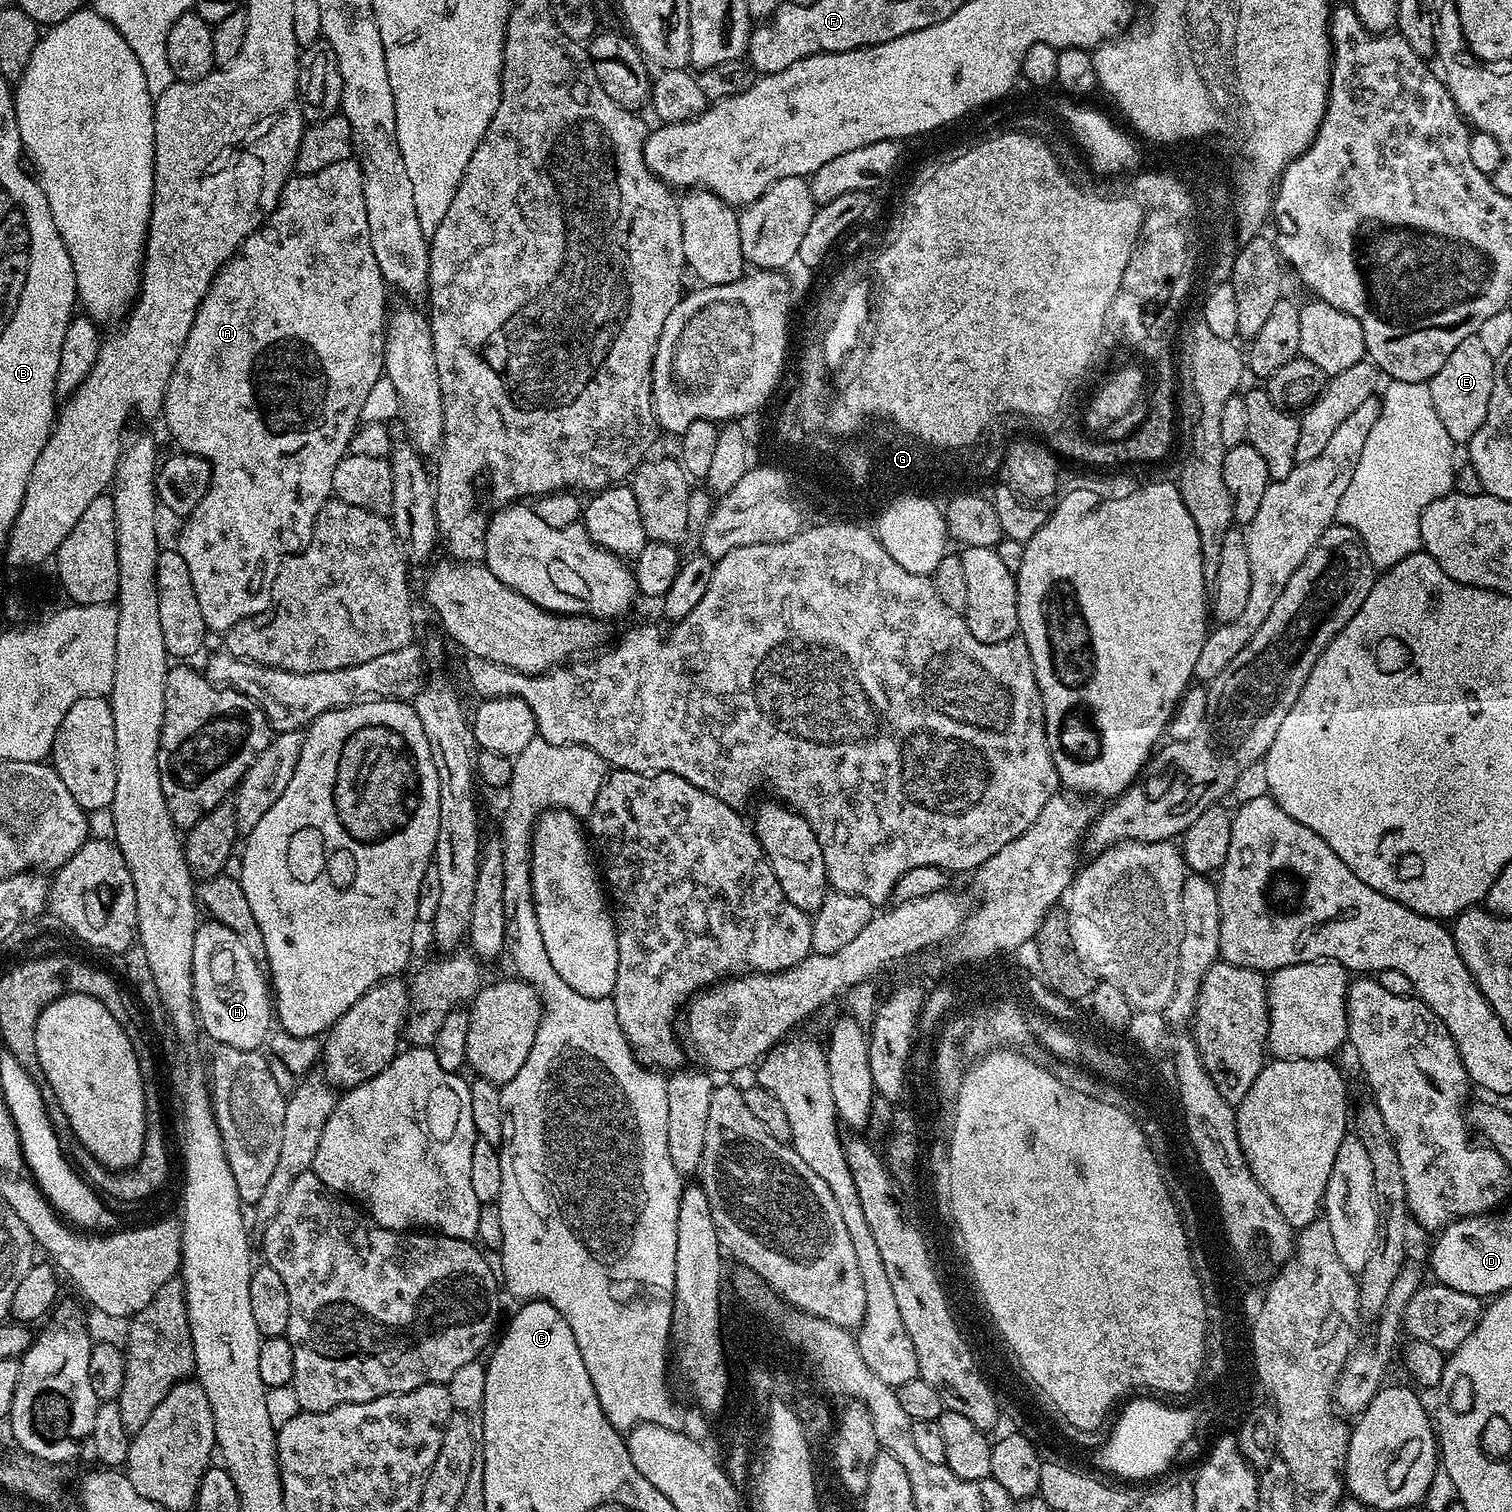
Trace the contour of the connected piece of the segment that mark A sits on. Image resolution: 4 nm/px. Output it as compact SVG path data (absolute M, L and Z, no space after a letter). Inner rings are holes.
M356 158L334 162L334 166L326 166L326 170L318 170L314 174L293 175L286 182L276 209L269 214L263 226L245 238L239 252L212 279L210 290L194 318L194 326L190 328L190 338L186 338L186 346L182 346L182 354L164 391L162 413L162 421L176 439L176 448L181 453L205 459L212 468L212 485L206 490L202 502L198 502L198 506L194 506L192 513L181 523L184 525L180 528L180 537L174 541L176 551L182 554L186 567L190 569L190 582L194 582L194 594L209 633L226 634L238 622L266 610L272 603L272 587L274 578L278 578L278 570L289 556L295 556L312 541L314 522L324 503L333 495L334 470L349 451L351 438L361 423L360 415L366 397L370 395L374 382L384 376L386 313L390 308L388 295L390 292L378 266L378 258L374 258L374 246L370 246L364 172Z

